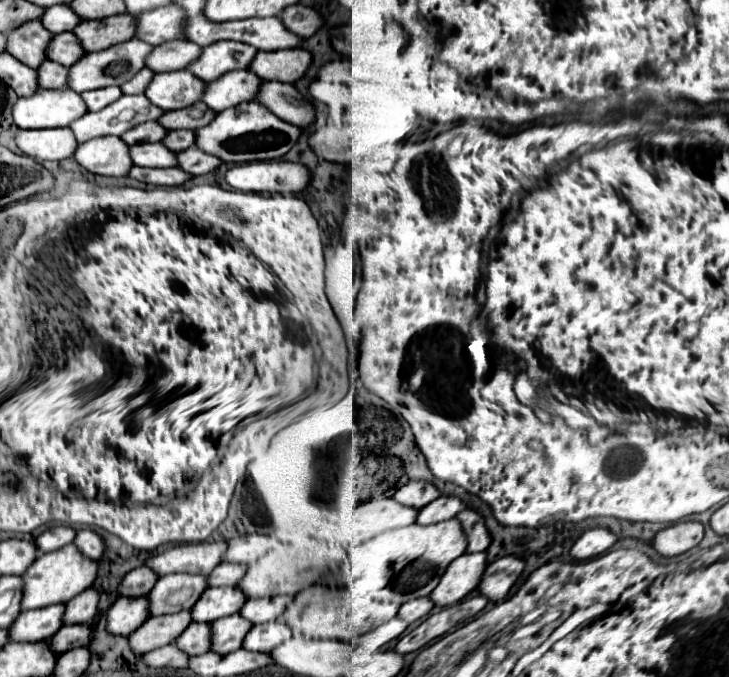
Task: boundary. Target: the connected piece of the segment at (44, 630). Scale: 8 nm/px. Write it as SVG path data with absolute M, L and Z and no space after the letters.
M64 605L22 611L8 627L8 639L16 643L36 643L48 639L62 625L62 607Z

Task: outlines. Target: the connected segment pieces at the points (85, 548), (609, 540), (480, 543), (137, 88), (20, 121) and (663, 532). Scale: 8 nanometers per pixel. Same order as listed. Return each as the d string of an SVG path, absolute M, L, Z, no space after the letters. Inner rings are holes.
M88 529L78 531L72 543L86 559L100 559L102 555L102 539L94 531L88 531Z
M590 529L584 531L576 543L570 549L570 557L574 561L588 561L598 555L602 555L606 549L610 549L616 543L616 535L610 533L608 529Z
M462 509L456 519L462 525L462 531L466 535L466 553L478 553L484 551L490 543L490 535L484 527L484 519L474 511L474 509Z
M144 67L130 81L126 81L126 85L122 85L120 89L122 89L122 93L144 93L144 89L152 77L154 77L154 73Z
M38 89L30 97L20 97L12 107L14 123L20 129L68 127L84 113L82 97L70 89Z
M680 521L680 523L674 523L674 527L660 529L652 541L652 547L662 557L678 557L694 549L702 541L702 537L704 537L702 523Z

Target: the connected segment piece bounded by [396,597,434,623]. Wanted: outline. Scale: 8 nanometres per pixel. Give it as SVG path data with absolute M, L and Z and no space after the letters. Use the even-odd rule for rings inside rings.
M420 597L420 599L412 599L412 601L408 601L408 603L404 603L404 605L400 605L400 609L398 609L398 619L406 619L406 621L416 621L416 619L420 619L420 617L424 617L426 613L430 613L430 609L432 609L434 605L430 605L430 599L428 597Z

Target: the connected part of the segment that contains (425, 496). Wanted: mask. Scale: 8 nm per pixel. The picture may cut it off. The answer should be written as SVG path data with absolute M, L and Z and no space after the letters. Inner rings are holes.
M412 481L412 483L406 483L406 485L398 487L396 493L394 493L394 499L396 499L400 505L408 505L408 507L420 509L420 507L424 507L426 503L434 501L438 495L440 495L440 491L438 491L432 483Z

